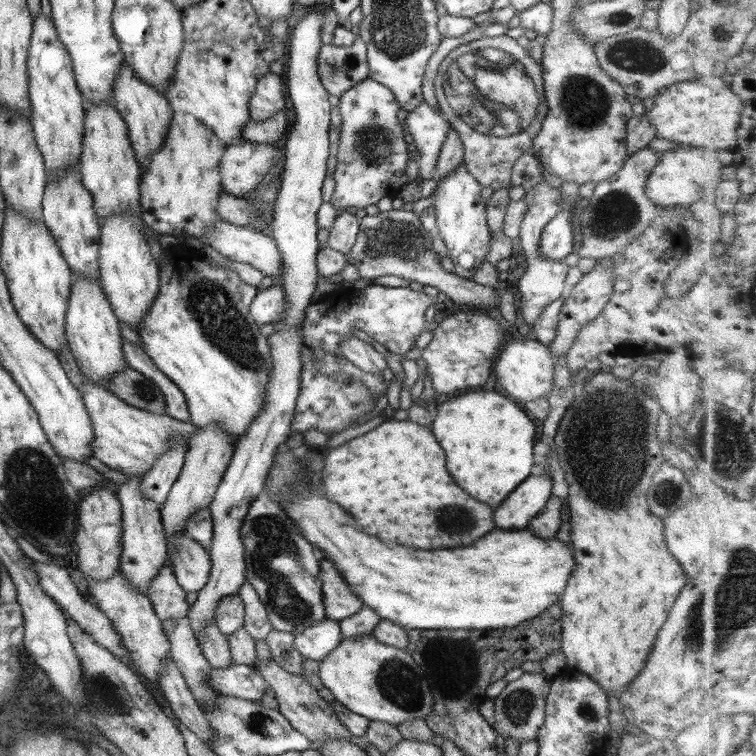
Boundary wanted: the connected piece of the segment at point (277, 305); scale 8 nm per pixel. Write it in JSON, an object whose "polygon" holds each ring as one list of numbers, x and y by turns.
{"polygon":[[280,284,257,292,250,307,250,314,258,325,272,324,277,326,285,311,285,292]]}

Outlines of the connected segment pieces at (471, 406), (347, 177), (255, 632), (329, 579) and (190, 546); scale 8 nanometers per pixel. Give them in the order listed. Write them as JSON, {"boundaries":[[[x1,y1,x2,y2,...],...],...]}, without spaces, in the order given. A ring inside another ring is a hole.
{"boundaries":[[[464,392,460,398,448,400,446,404,440,403,434,408,432,434,446,452,448,472,464,492,468,492,478,502,488,504,490,508,498,508,514,488,530,476,534,466,532,448,536,444,536,426,532,420,528,422,528,416,522,410,523,406,497,392]],[[368,77,359,82,339,97,339,110,342,118,340,142,338,146,337,165,334,173,336,188,331,197,331,205,339,208,366,208,377,204,384,196,398,195,401,188,408,183,405,168,408,168,408,144,404,141,404,132,398,122,398,111,401,109,397,98,387,86]],[[247,580,242,585,242,589,238,591,238,595,245,605,244,628,246,628,246,632,255,641,265,640,270,631,273,630,266,607]],[[317,553,322,579,322,602,326,619,342,621,358,613,365,605,352,593,350,586,341,576,336,565,324,555]],[[184,532,166,538,169,556,167,564,172,566,177,583,186,593,200,593,211,577,209,551]]]}

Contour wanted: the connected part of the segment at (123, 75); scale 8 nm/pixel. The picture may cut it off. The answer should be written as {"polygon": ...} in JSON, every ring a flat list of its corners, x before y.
{"polygon":[[125,62,121,66,119,77,114,84,115,96,114,104,116,111,122,117,122,121,128,127,128,139,130,145,134,149,134,155,139,166,143,166,149,158,148,155,154,155,162,149,164,145,164,137,166,137,166,130,168,130,168,123,172,121,172,110,167,97,140,80]]}

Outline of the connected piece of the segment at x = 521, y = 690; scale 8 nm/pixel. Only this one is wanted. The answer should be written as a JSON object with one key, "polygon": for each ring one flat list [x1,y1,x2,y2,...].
{"polygon":[[545,672,538,674,525,673,519,679,506,685,506,688,494,699,495,723,494,730,502,736,512,740,527,742,535,740,539,729,544,724,545,698,551,687,551,679]]}

